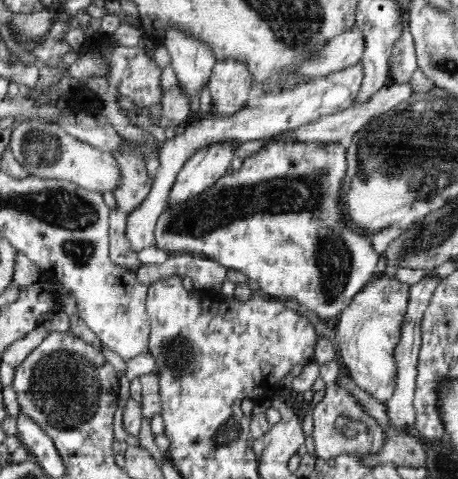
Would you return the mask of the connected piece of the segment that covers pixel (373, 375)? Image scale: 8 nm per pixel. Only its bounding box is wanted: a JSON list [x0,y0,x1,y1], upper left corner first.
[336,273,410,402]

